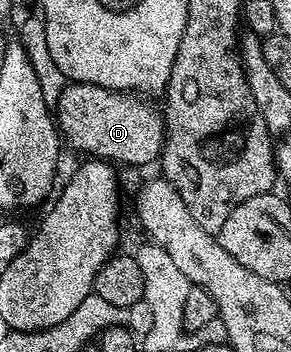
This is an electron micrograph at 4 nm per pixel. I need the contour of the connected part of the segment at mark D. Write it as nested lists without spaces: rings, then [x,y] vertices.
[[[66,82],[65,88],[55,104],[55,123],[60,134],[77,151],[86,151],[86,156],[96,157],[101,161],[130,163],[133,167],[141,167],[144,163],[158,162],[161,146],[165,143],[166,118],[160,106],[153,103],[140,103],[136,94],[128,91],[112,91],[90,83]]]

